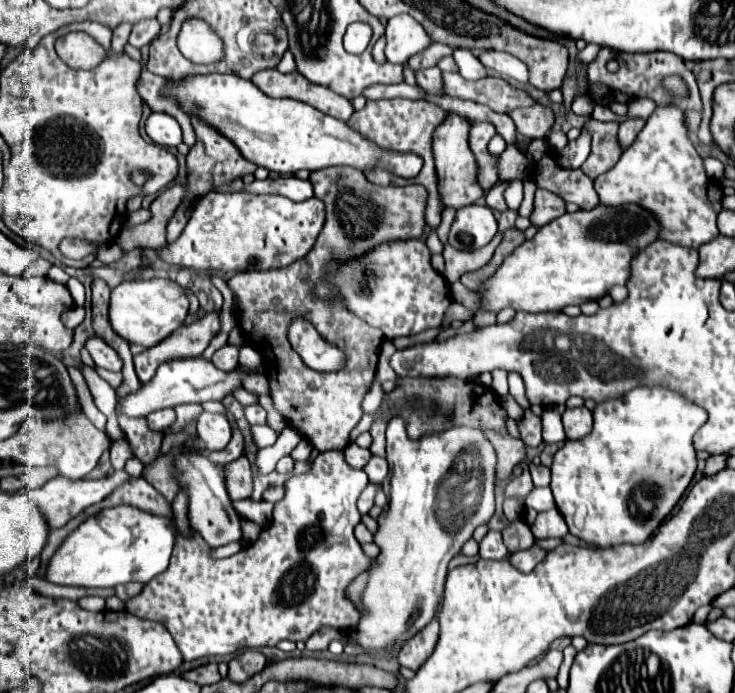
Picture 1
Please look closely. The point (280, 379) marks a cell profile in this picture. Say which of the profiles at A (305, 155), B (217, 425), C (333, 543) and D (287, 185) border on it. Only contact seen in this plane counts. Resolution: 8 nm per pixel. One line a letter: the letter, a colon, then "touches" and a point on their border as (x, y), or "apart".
A: touches (340, 166)
B: apart
C: touches (332, 449)
D: touches (312, 187)

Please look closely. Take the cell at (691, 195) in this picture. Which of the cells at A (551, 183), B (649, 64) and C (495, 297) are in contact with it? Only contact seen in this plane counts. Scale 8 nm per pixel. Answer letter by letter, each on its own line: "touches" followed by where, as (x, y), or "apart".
A: touches (596, 191)
B: touches (671, 104)
C: touches (643, 207)

